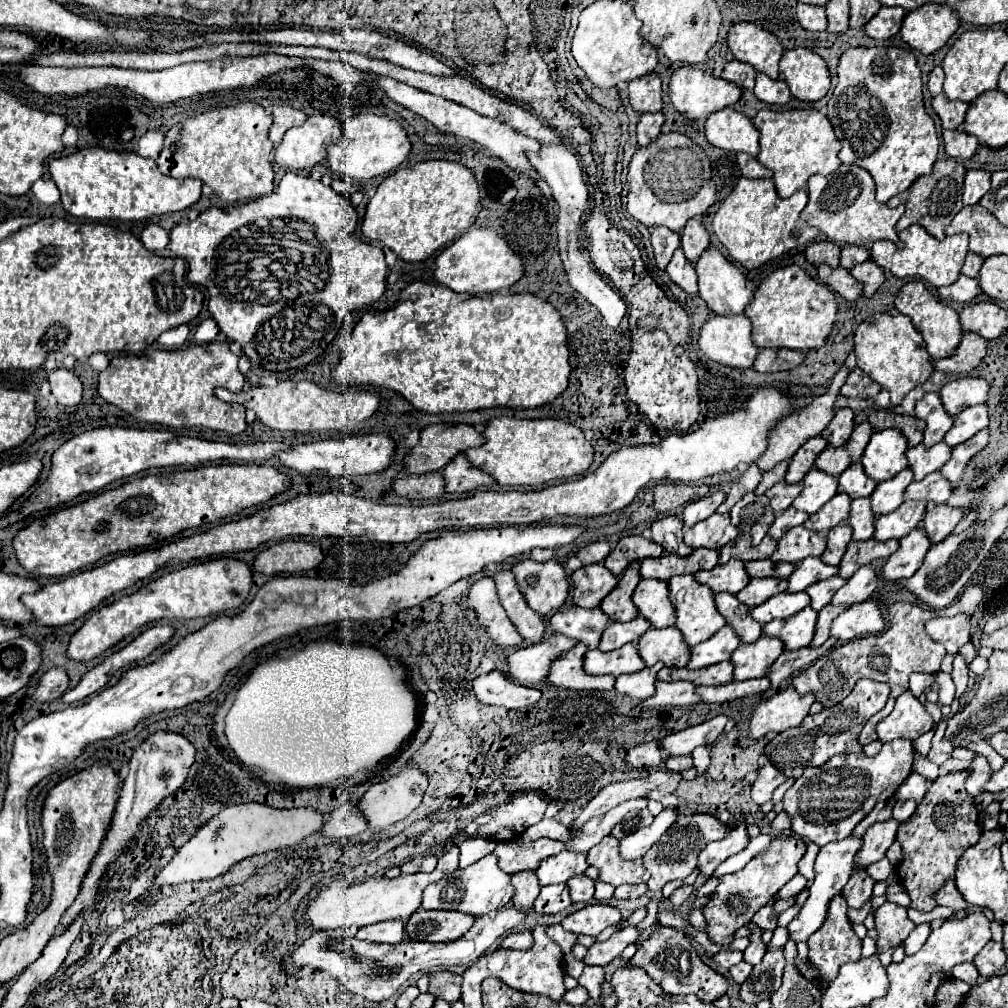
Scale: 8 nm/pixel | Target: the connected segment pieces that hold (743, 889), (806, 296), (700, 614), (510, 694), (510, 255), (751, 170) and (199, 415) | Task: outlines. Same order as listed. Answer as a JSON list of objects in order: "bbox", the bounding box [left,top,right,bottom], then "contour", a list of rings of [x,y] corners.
[{"bbox":[702,836,806,944],"contour":[[[780,836],[780,838],[774,838],[764,852],[756,854],[740,872],[722,876],[716,892],[712,894],[712,898],[708,898],[708,904],[702,910],[708,922],[708,930],[706,930],[708,936],[716,944],[730,944],[734,932],[740,926],[748,924],[754,912],[762,908],[798,872],[796,864],[804,856],[804,852],[806,852],[804,840],[796,836],[786,836],[786,838]]]},{"bbox":[744,266,838,372],"contour":[[[784,266],[774,270],[760,282],[750,306],[744,310],[744,314],[752,320],[752,342],[762,348],[752,368],[756,372],[778,372],[796,368],[804,360],[804,352],[794,350],[822,348],[832,330],[836,310],[838,304],[834,294],[824,284],[814,282],[802,268]]]},{"bbox":[668,574,726,648],"contour":[[[692,574],[672,576],[668,580],[670,602],[676,608],[676,628],[692,648],[718,632],[726,620],[714,606],[714,592],[698,584]]]},{"bbox":[472,670,542,710],"contour":[[[492,670],[490,674],[478,676],[472,682],[472,690],[482,704],[502,706],[506,710],[532,706],[542,696],[536,688],[526,688],[510,682],[500,670]]]},{"bbox":[434,230,524,292],"contour":[[[470,230],[450,246],[446,246],[436,258],[434,278],[452,288],[454,292],[496,292],[518,282],[524,274],[522,260],[510,250],[510,246],[492,230]]]},{"bbox":[738,108,842,198],"contour":[[[814,108],[760,110],[752,122],[760,130],[760,154],[756,156],[756,160],[754,156],[738,152],[738,166],[742,170],[742,176],[746,178],[772,178],[774,172],[774,184],[780,198],[788,198],[796,190],[804,188],[812,174],[828,176],[842,164],[838,158],[840,142],[828,118]]]},{"bbox":[100,342,246,434],"contour":[[[224,342],[192,344],[174,352],[148,350],[140,356],[118,356],[110,360],[110,366],[104,372],[100,372],[100,380],[100,396],[140,422],[168,428],[224,430],[228,434],[240,434],[246,428],[244,406],[226,404],[214,396],[216,386],[242,390],[244,384],[244,376],[238,372],[238,356],[232,354]]]}]

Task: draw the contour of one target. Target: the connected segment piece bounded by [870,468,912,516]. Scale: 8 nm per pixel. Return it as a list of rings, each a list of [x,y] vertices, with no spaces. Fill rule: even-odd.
[[[906,468],[900,474],[896,474],[892,480],[886,482],[878,482],[876,490],[870,496],[870,504],[872,504],[872,512],[876,516],[894,512],[902,502],[904,502],[904,490],[906,486],[912,482],[912,472]]]

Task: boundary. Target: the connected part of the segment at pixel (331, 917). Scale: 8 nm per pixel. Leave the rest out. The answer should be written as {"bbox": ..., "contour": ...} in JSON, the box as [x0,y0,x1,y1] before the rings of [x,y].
{"bbox":[304,846,460,930],"contour":[[[454,846],[444,856],[438,858],[438,866],[430,874],[410,874],[410,876],[398,876],[398,878],[368,878],[362,882],[348,882],[346,878],[338,878],[324,886],[320,894],[308,904],[304,912],[304,922],[308,924],[308,930],[330,930],[330,928],[348,928],[348,926],[368,926],[382,920],[394,920],[394,918],[410,918],[414,910],[420,908],[422,892],[428,884],[438,882],[444,878],[444,874],[458,868],[458,856],[460,850]]]}

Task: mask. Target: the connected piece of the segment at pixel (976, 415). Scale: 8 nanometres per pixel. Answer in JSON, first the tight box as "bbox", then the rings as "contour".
{"bbox":[944,404,988,448],"contour":[[[984,404],[972,406],[968,410],[962,410],[956,418],[954,418],[954,426],[952,430],[948,430],[948,434],[944,436],[944,442],[954,448],[956,444],[962,444],[966,440],[970,440],[976,432],[984,430],[988,426],[988,410]]]}

